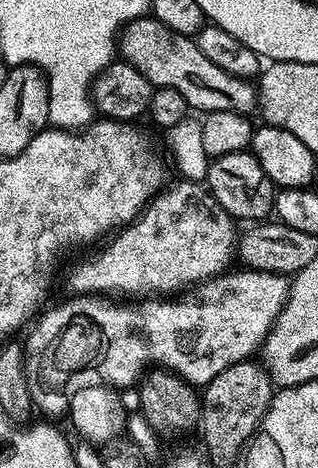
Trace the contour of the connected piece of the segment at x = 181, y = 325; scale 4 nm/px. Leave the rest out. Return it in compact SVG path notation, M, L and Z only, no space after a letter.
M234 270L226 271L222 275L215 276L213 279L205 281L204 284L196 289L197 296L191 297L190 300L181 300L185 298L171 298L168 300L145 298L138 303L141 305L136 308L136 306L133 305L136 303L133 302L117 303L108 302L93 296L77 296L75 300L65 300L62 304L55 305L50 312L42 311L36 323L28 329L28 332L30 331L29 341L24 341L23 344L25 350L25 373L27 374L27 382L31 386L34 405L41 406L41 403L43 403L48 396L57 396L61 391L64 393L66 389L70 387L69 379L71 379L76 372L81 372L84 368L91 367L92 364L101 371L100 379L104 381L104 383L122 389L136 385L138 381L140 381L146 366L160 366L168 371L177 373L177 375L182 376L184 380L189 381L189 383L194 386L204 386L211 382L211 378L215 378L215 374L227 370L227 366L238 364L240 360L250 359L250 357L260 349L261 345L265 343L269 331L273 329L274 322L279 318L279 314L283 310L283 306L289 297L291 280L290 277L281 276L278 272L255 272L252 270L240 270L241 272L233 271Z

